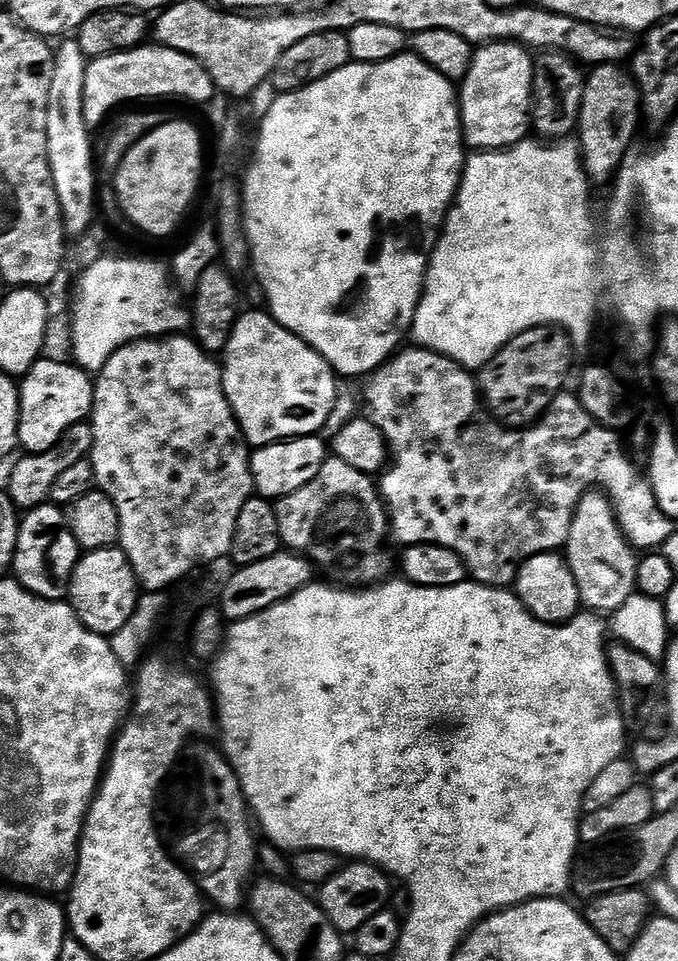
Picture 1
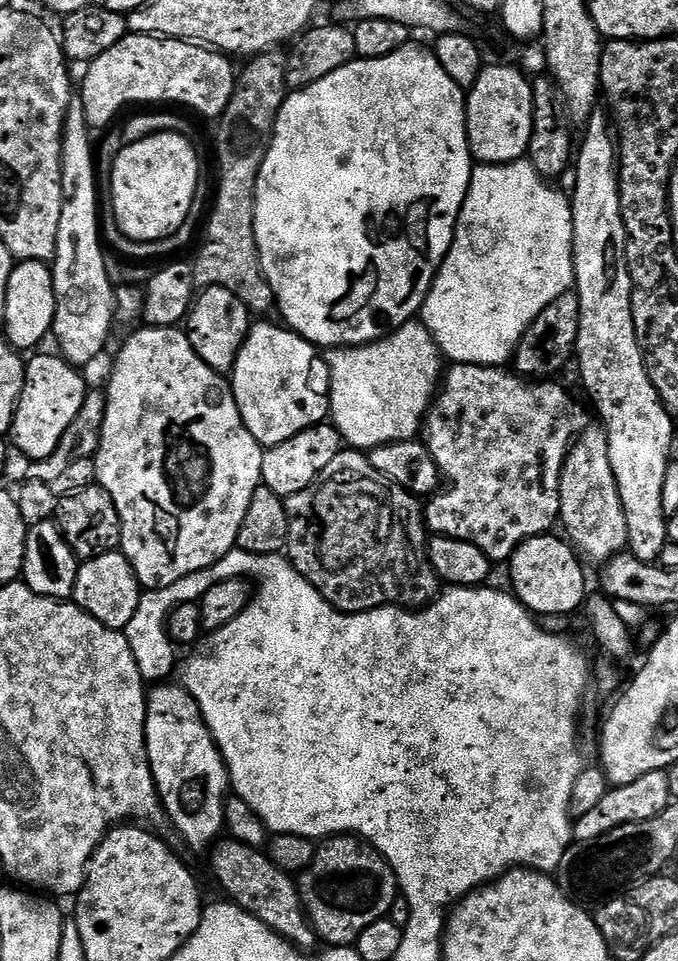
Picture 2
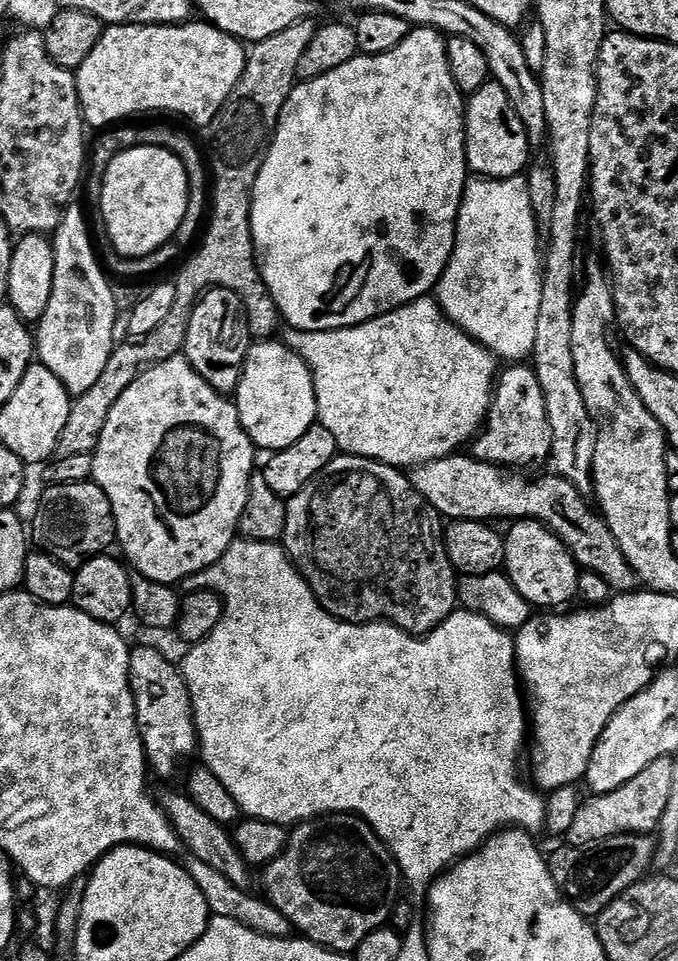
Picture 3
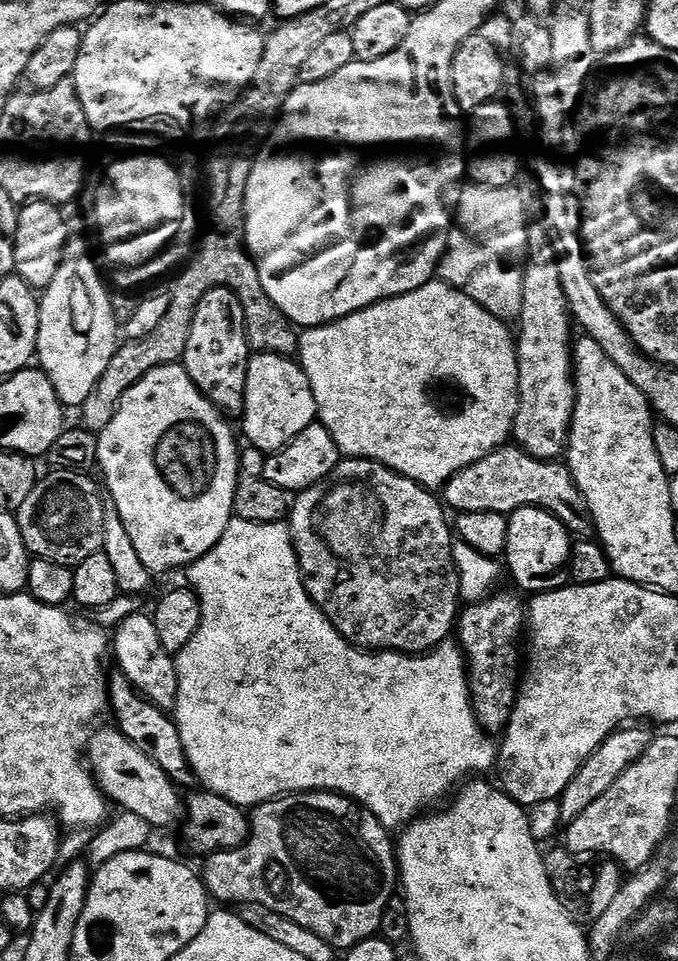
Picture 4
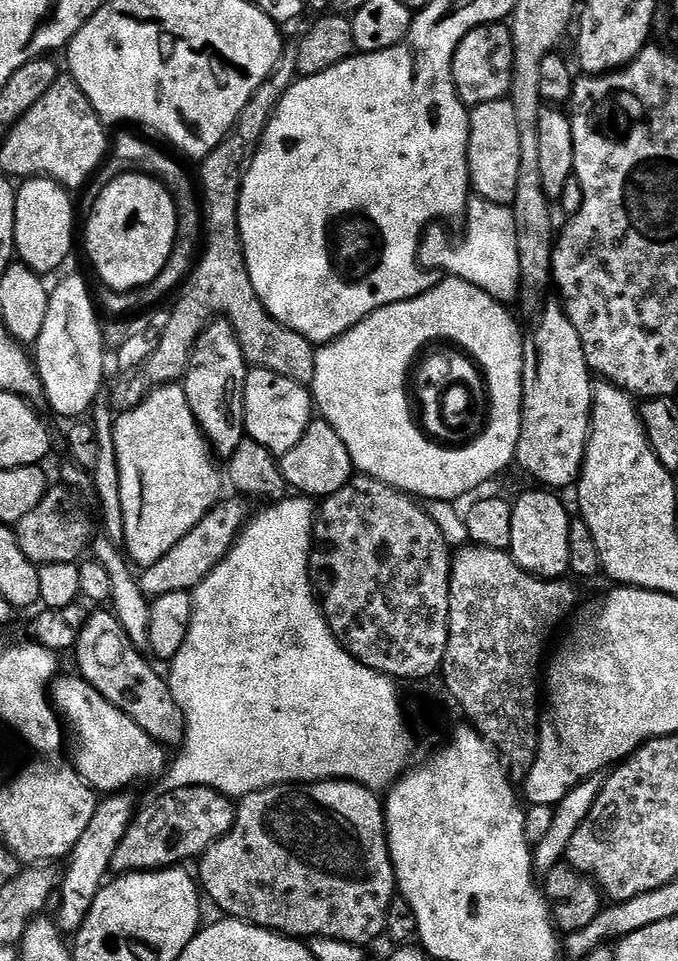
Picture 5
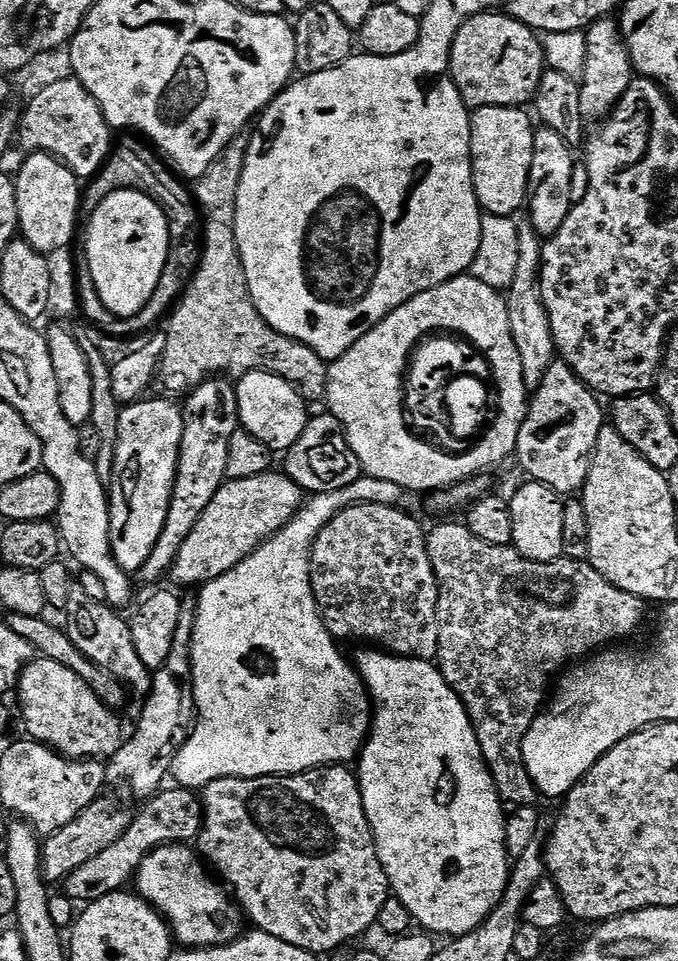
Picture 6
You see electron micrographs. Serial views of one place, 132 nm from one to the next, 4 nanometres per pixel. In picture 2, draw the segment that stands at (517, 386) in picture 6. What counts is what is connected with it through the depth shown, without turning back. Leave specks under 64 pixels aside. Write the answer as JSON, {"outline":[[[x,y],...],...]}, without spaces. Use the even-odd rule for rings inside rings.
{"outline":[[[409,322],[394,329],[373,344],[357,348],[333,348],[326,356],[328,406],[331,423],[340,432],[341,441],[352,450],[371,450],[399,440],[411,440],[421,431],[422,421],[442,380],[442,353],[423,322]]]}

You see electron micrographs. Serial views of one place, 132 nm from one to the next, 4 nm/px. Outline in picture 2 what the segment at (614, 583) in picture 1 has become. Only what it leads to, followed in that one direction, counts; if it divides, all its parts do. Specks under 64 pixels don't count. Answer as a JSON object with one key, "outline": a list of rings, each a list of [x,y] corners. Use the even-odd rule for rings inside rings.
{"outline":[[[595,426],[596,428],[588,428],[584,433],[579,433],[578,439],[573,443],[572,447],[568,450],[568,457],[564,460],[564,469],[560,475],[560,519],[559,523],[564,524],[564,528],[567,539],[570,541],[573,548],[585,561],[588,560],[600,560],[599,562],[607,562],[612,559],[613,556],[619,556],[621,552],[625,551],[628,546],[628,531],[626,530],[626,516],[622,510],[622,500],[618,494],[618,486],[616,485],[616,479],[614,478],[614,470],[610,466],[610,454],[608,453],[608,436],[604,433],[603,427]]]}

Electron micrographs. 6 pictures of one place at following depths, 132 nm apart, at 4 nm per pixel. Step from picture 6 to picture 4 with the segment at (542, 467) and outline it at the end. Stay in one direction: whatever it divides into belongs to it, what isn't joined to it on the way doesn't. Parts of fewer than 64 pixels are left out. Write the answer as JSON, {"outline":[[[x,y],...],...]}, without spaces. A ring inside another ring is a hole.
{"outline":[[[532,222],[528,226],[528,251],[522,261],[522,310],[518,317],[520,336],[515,337],[518,378],[520,379],[520,405],[512,427],[515,443],[526,454],[539,460],[559,461],[568,446],[568,432],[572,428],[572,415],[576,409],[576,385],[572,371],[574,347],[574,321],[568,311],[566,294],[562,290],[562,278],[558,275],[558,262],[554,258],[554,246],[550,246],[550,234],[543,222]]]}

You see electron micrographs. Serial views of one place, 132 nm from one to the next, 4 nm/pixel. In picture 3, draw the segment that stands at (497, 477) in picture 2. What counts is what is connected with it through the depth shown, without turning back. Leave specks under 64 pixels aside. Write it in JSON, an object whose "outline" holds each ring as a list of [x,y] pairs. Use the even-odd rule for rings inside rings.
{"outline":[[[516,362],[499,373],[492,389],[492,405],[488,407],[488,418],[482,431],[471,441],[470,452],[477,460],[495,464],[501,469],[528,468],[540,464],[552,455],[552,427],[546,412],[546,394],[542,392],[542,382],[538,380],[535,367],[524,362]]]}

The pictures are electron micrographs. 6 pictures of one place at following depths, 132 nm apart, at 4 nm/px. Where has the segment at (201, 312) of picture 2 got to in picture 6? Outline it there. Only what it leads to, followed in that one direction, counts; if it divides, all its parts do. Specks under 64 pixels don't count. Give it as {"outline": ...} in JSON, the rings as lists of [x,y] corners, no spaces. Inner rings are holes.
{"outline":[[[228,378],[203,380],[194,391],[188,393],[182,404],[182,411],[184,433],[166,526],[162,526],[162,534],[158,534],[158,542],[150,558],[146,558],[144,567],[140,569],[139,579],[156,580],[163,572],[164,575],[171,573],[174,558],[178,558],[178,550],[182,550],[182,542],[186,542],[186,537],[190,530],[194,530],[198,518],[202,518],[202,510],[210,506],[210,498],[214,498],[214,494],[218,494],[218,490],[224,485],[230,438],[234,430],[240,427],[236,385]]]}

